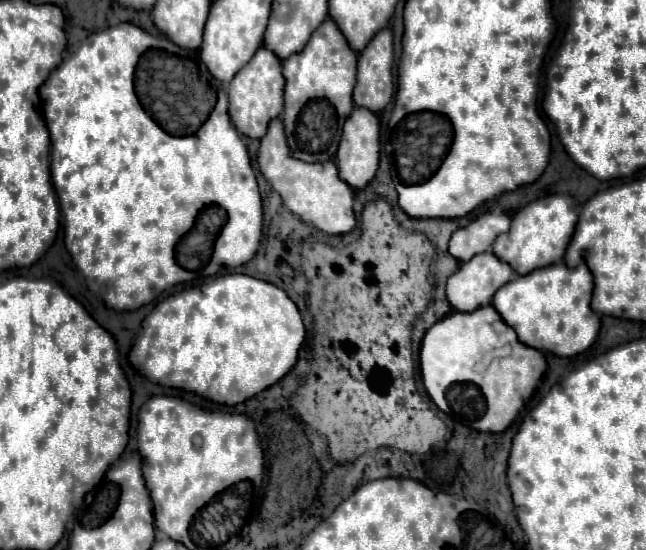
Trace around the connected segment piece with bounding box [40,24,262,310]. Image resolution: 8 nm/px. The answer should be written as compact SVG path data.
M118 24L118 26L112 26L108 30L102 30L98 34L92 34L86 38L86 42L78 48L78 52L74 52L74 56L64 62L62 66L54 68L48 76L48 80L42 84L40 88L40 100L42 100L42 114L44 114L44 120L46 120L46 126L48 126L48 132L50 132L51 140L51 162L50 172L52 172L52 184L56 188L56 194L58 194L58 202L60 202L60 210L64 214L64 222L66 222L66 228L64 228L64 244L66 244L66 250L70 252L74 264L78 266L78 270L84 274L88 284L97 286L98 293L104 300L104 304L112 310L138 310L150 302L154 302L162 292L170 290L172 286L176 286L178 282L187 282L191 279L191 272L188 274L188 270L179 267L176 264L175 259L175 246L178 244L178 240L193 228L196 216L202 211L204 206L212 204L218 204L222 206L226 212L228 212L228 222L224 224L222 230L219 232L215 244L214 254L212 254L212 260L218 262L220 266L224 266L229 270L233 270L238 266L246 264L258 250L260 246L260 238L262 238L262 200L260 200L260 192L258 192L258 184L256 184L256 176L254 176L254 170L250 166L250 156L248 156L248 150L244 146L244 136L232 126L230 122L230 116L228 116L228 94L226 90L218 90L218 102L212 110L212 114L208 116L208 120L200 126L200 130L192 136L182 136L182 138L172 138L168 136L146 112L144 108L140 106L136 94L134 94L134 70L136 70L136 64L140 60L140 56L150 50L150 48L160 48L160 50L166 50L166 52L174 52L174 54L182 54L180 48L176 46L170 46L168 44L168 38L164 36L150 36L148 32L144 32L142 28L138 26L132 26L132 24Z

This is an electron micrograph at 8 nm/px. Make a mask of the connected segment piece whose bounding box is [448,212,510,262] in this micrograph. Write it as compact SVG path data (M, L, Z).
M488 212L474 222L470 222L464 228L458 228L452 238L448 252L458 262L468 262L472 256L480 252L488 252L492 248L492 242L498 234L508 232L510 228L510 216L504 212Z

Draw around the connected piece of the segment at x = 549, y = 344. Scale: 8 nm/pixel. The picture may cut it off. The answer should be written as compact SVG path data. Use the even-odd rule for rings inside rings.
M552 264L504 284L492 298L492 306L500 312L500 318L516 330L522 344L540 352L552 352L560 358L570 358L584 352L598 336L600 318L590 308L592 286L592 274L584 264L576 268Z

